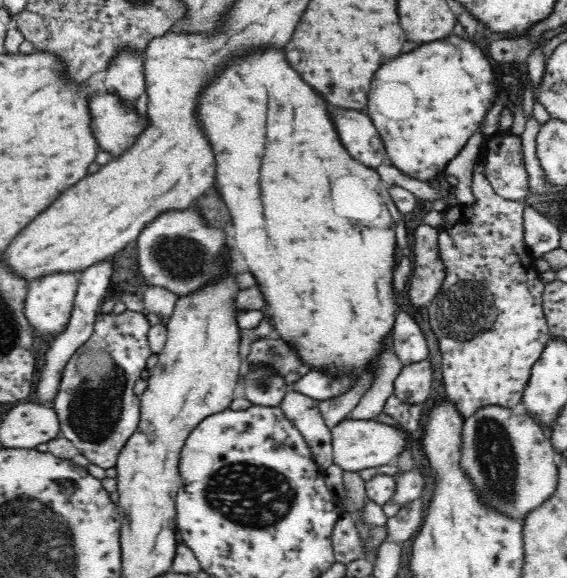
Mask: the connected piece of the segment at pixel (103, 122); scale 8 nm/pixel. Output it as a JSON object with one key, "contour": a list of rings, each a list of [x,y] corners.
{"contour":[[[114,95],[95,96],[92,100],[94,134],[102,148],[102,154],[110,152],[115,158],[130,150],[135,136],[145,127],[147,118],[139,118],[134,106],[121,104]]]}

